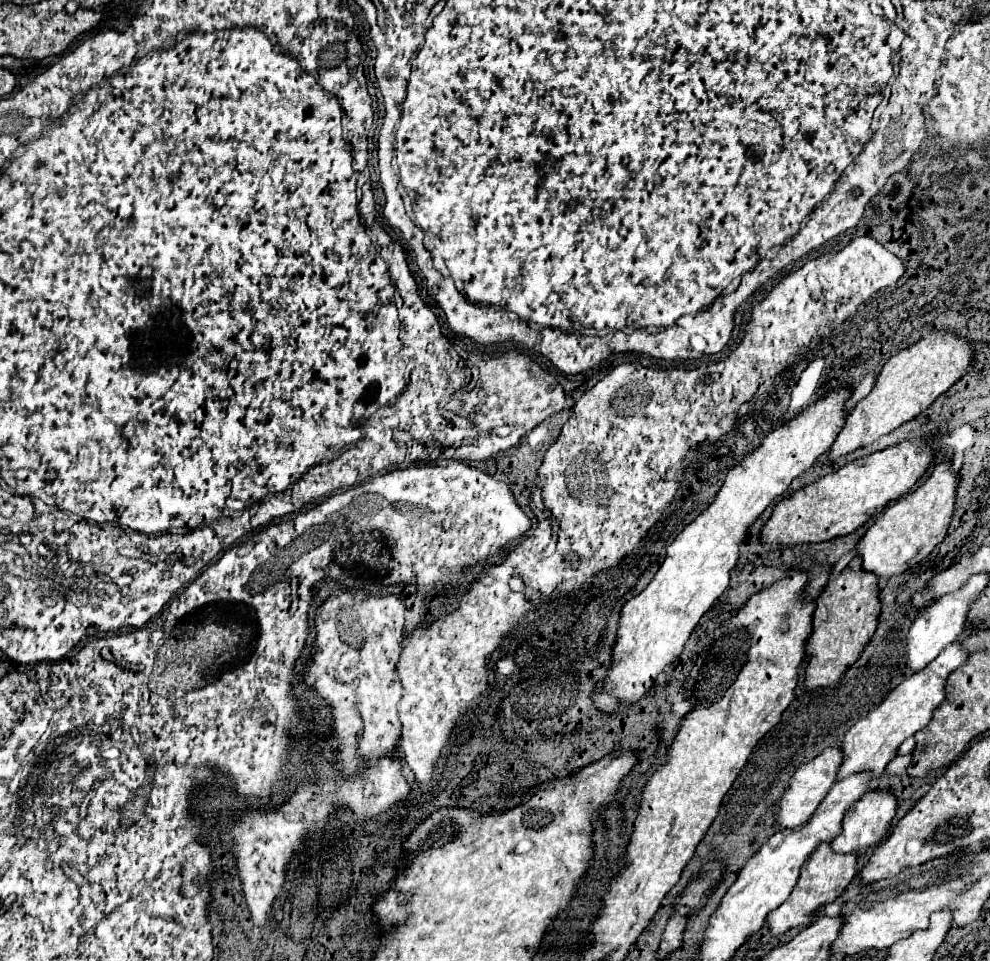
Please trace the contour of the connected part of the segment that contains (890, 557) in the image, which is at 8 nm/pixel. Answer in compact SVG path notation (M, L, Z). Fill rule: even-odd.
M948 461L936 463L930 479L918 489L892 503L876 523L860 537L854 553L862 561L862 569L876 573L880 579L892 579L918 565L944 537L954 511L956 479Z

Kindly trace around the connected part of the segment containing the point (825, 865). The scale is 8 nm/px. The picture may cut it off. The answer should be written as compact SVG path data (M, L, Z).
M822 843L822 847L818 847L818 851L814 851L814 855L804 863L800 879L798 879L794 891L790 893L790 897L786 899L786 903L782 903L782 907L774 909L768 915L770 933L774 937L780 937L780 935L786 935L790 929L804 929L804 927L808 927L816 919L816 911L820 907L836 901L842 895L846 885L856 875L856 863L858 863L856 855L834 853L830 849L830 843Z

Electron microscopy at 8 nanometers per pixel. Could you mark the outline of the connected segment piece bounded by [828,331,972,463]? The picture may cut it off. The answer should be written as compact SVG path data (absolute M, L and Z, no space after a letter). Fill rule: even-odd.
M948 331L928 333L916 345L890 357L888 363L884 365L884 369L880 371L870 395L864 397L846 415L846 425L838 433L834 445L828 453L830 463L856 451L858 447L874 443L878 437L890 433L892 429L896 429L902 423L920 415L968 371L970 363L972 363L970 343Z

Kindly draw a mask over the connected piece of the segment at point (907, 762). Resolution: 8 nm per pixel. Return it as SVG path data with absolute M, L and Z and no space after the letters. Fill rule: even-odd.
M912 755L896 756L890 763L887 765L885 771L888 774L894 775L903 775L907 773L907 768L911 765Z

